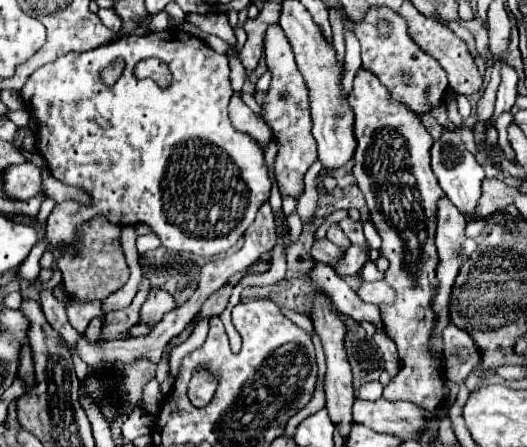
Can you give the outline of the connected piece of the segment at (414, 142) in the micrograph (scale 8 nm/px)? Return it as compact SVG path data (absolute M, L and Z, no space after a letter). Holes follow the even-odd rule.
M359 68L353 90L347 96L349 106L355 110L355 136L357 136L357 156L353 174L359 182L361 192L365 194L369 212L371 212L371 222L375 224L383 246L381 246L381 256L389 260L389 270L385 272L385 282L395 290L395 302L393 304L381 304L381 318L385 322L389 338L397 344L399 356L403 360L403 366L399 374L385 386L383 398L387 400L405 400L411 402L427 412L437 414L445 400L445 374L441 368L441 362L433 358L429 340L433 336L433 328L437 324L435 312L433 312L433 296L437 290L437 252L435 252L435 224L437 224L437 200L443 196L441 186L437 184L437 178L431 170L431 146L433 138L421 124L419 116L413 116L407 108L401 108L401 104L395 104L395 100L385 92L385 86L379 82L379 78L367 70ZM419 232L425 232L425 242L417 242L417 256L415 256L415 238L419 238Z

